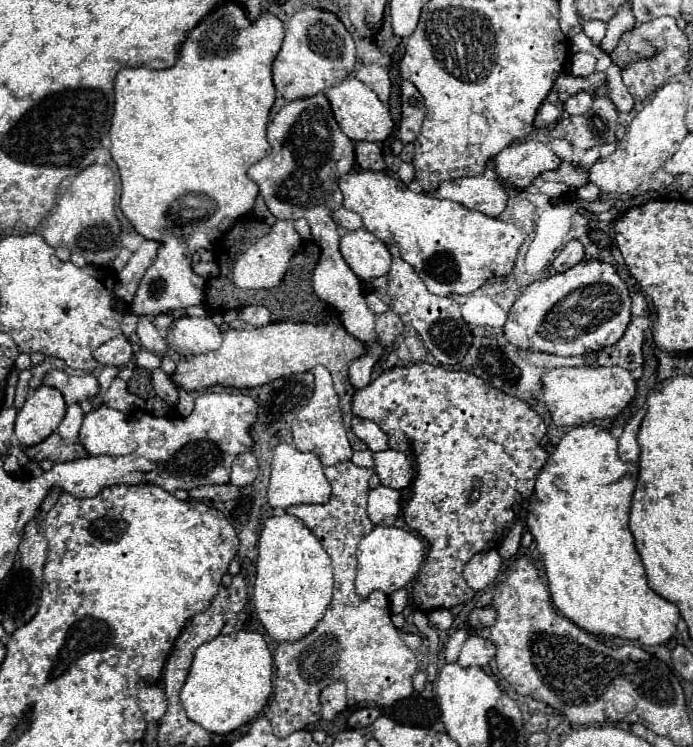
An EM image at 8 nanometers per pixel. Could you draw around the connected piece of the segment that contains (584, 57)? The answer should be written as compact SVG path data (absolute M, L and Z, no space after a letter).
M578 52L572 54L572 64L570 64L570 74L574 76L590 76L596 70L596 58L588 52Z

